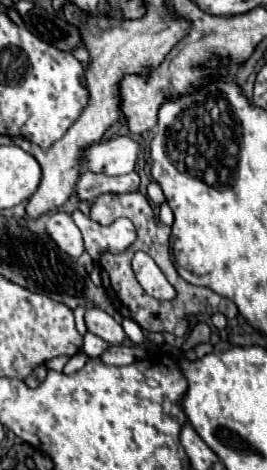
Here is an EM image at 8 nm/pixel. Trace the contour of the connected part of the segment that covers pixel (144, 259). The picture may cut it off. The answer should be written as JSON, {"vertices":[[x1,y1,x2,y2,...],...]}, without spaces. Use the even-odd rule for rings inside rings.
{"vertices":[[137,251,133,255,133,273,139,285,143,287,143,291,149,293,151,297,155,299,173,299,175,297,175,289,171,287,171,283,165,279,157,263,147,253]]}

